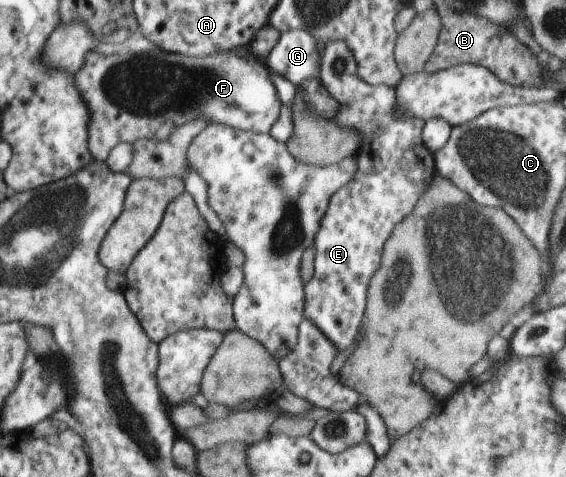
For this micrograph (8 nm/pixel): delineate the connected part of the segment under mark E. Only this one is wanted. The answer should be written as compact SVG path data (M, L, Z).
M341 39L327 42L320 57L320 84L329 97L331 110L335 111L333 125L342 128L355 128L362 133L362 145L355 155L358 169L353 180L341 188L328 205L327 215L320 225L320 232L313 241L315 248L315 275L305 285L305 318L316 323L319 329L340 351L349 345L363 321L365 295L371 287L369 279L379 268L381 251L387 244L392 230L405 216L413 211L422 193L427 189L435 172L435 155L424 145L423 130L425 121L398 114L396 87L373 87L361 81L356 73L356 59L352 49Z

